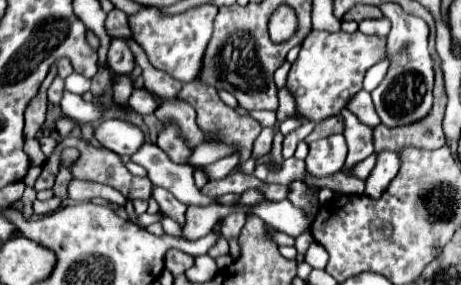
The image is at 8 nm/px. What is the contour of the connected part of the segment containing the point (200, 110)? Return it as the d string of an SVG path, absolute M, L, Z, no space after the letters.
M203 82L183 84L183 88L177 92L177 98L189 102L195 108L195 112L197 112L197 124L199 124L201 130L205 130L205 132L217 132L219 140L225 142L225 144L237 144L239 146L239 154L241 154L241 162L251 156L251 146L253 146L255 138L261 132L261 124L255 118L251 118L251 116L239 116L233 108L229 108L217 96L217 90L213 86L207 86Z

